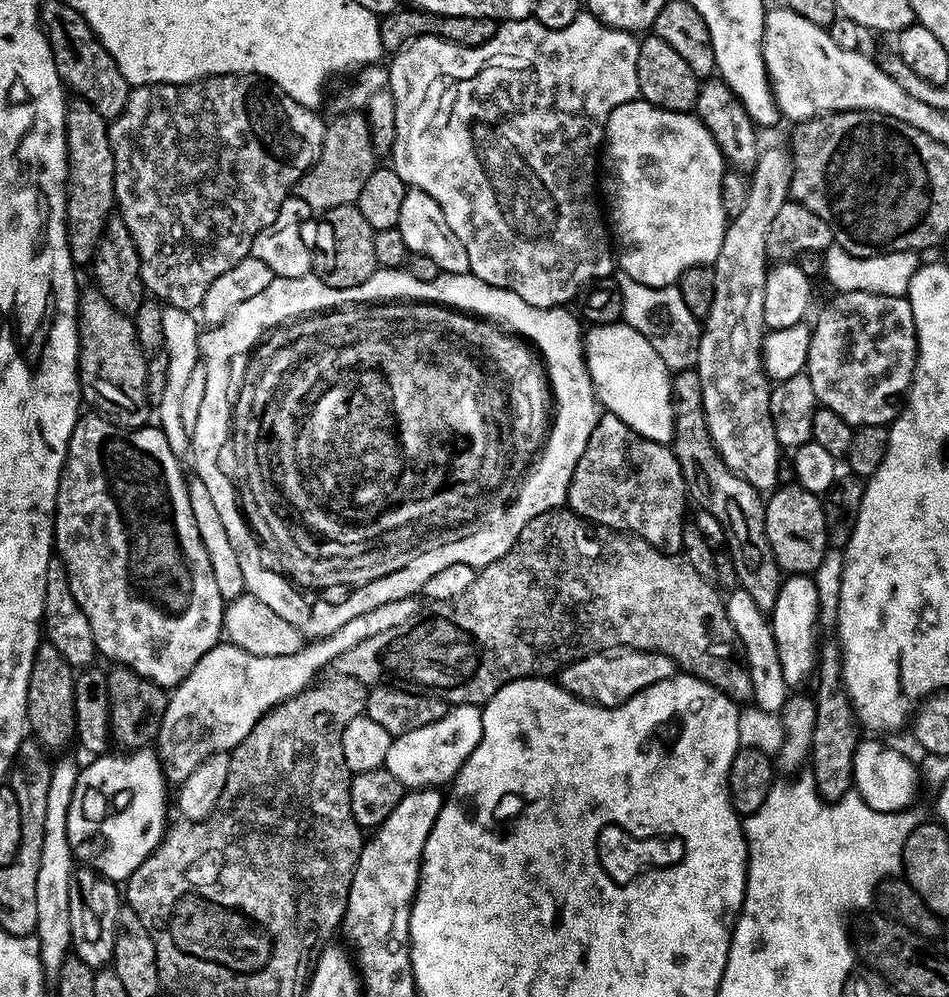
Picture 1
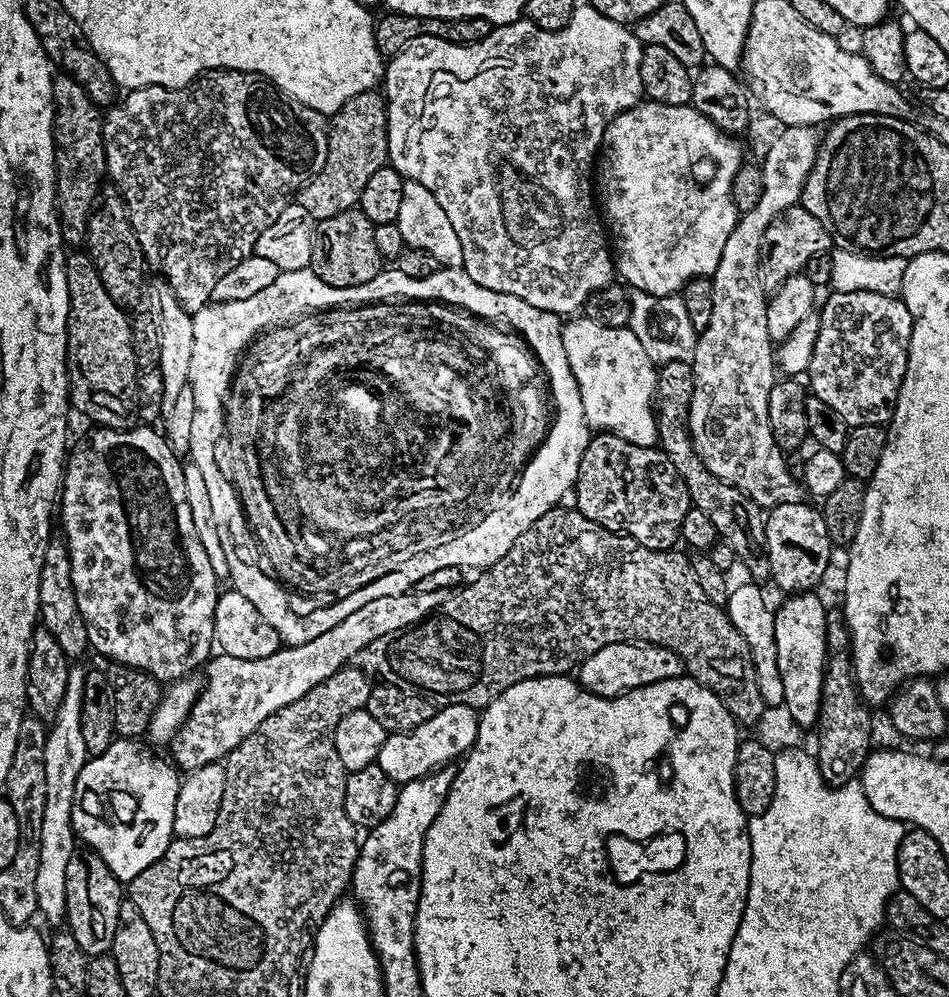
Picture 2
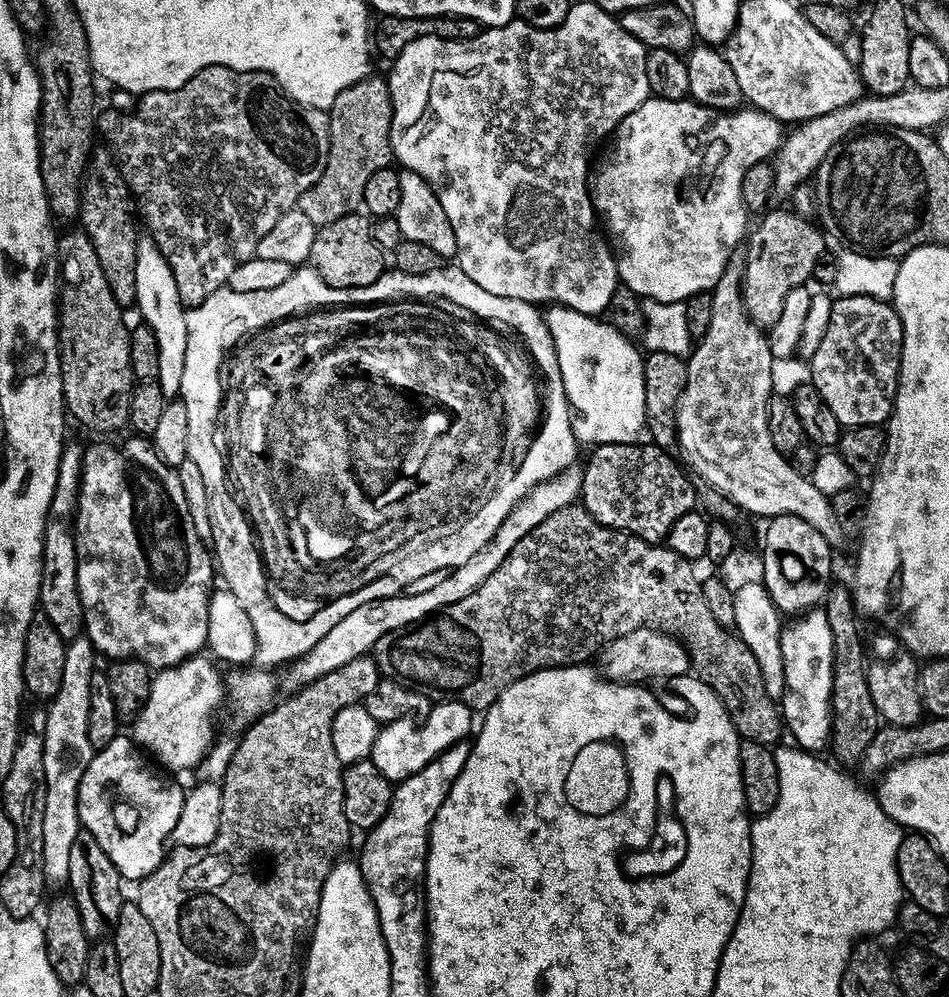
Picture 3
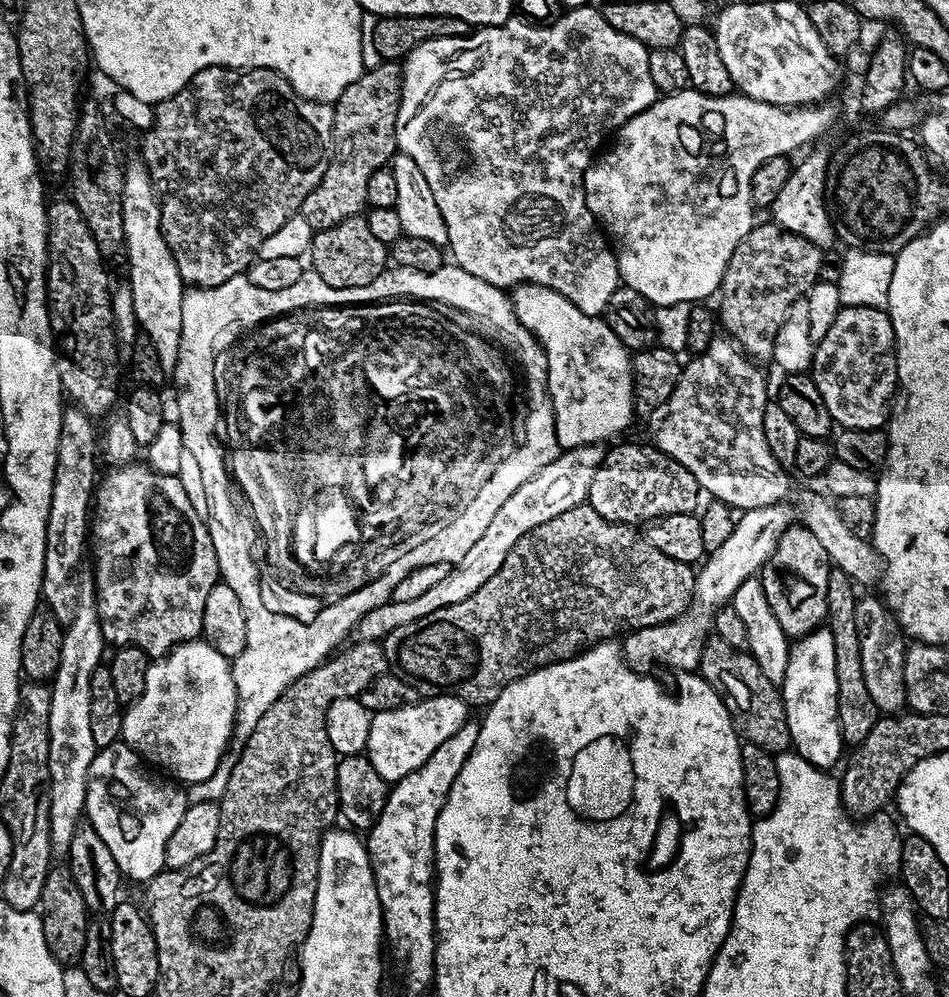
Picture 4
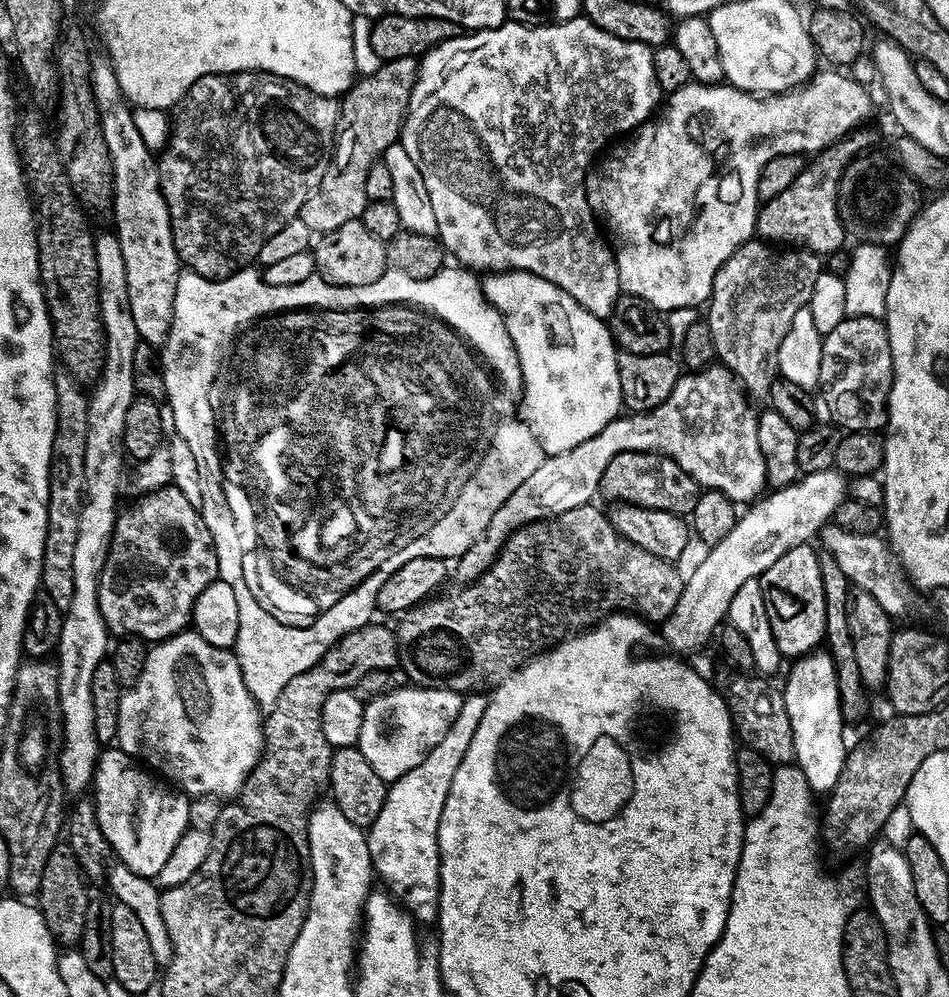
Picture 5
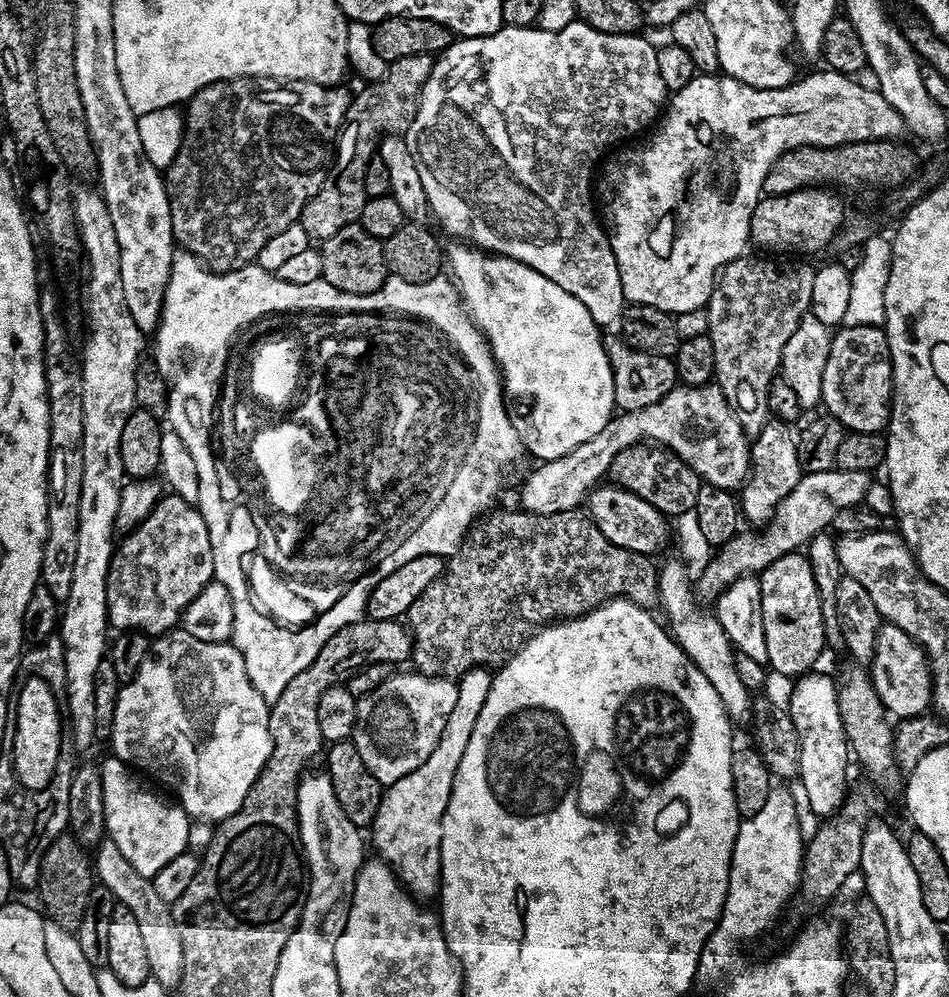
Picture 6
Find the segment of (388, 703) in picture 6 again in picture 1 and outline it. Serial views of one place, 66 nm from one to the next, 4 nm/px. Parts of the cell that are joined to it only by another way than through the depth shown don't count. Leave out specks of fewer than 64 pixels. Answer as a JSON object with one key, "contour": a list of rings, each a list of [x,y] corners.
{"contour":[[[458,704],[449,707],[447,714],[438,718],[438,722],[430,722],[430,726],[422,726],[418,730],[410,730],[395,737],[386,754],[384,767],[408,790],[436,788],[444,783],[447,785],[456,779],[460,768],[470,758],[481,738],[481,709],[474,704]]]}

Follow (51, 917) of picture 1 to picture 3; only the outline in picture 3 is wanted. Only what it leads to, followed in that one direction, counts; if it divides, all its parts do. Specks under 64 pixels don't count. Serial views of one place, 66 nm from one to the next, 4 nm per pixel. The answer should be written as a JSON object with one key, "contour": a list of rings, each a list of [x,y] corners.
{"contour":[[[81,634],[71,641],[66,647],[62,686],[46,708],[48,717],[42,754],[42,767],[46,769],[46,810],[42,810],[40,853],[44,879],[49,885],[67,885],[70,849],[74,838],[78,838],[82,831],[78,814],[78,786],[94,755],[94,749],[90,746],[90,734],[86,734],[86,722],[90,714],[90,678],[97,667],[96,660],[98,661],[98,653],[87,635]]]}

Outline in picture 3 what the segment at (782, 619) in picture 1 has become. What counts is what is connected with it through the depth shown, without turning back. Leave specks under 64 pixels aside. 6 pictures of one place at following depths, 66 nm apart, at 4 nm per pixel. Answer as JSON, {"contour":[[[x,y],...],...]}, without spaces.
{"contour":[[[823,607],[809,608],[780,629],[782,666],[786,670],[786,686],[782,697],[782,720],[786,732],[806,752],[819,753],[832,735],[832,655],[834,634],[826,622]]]}

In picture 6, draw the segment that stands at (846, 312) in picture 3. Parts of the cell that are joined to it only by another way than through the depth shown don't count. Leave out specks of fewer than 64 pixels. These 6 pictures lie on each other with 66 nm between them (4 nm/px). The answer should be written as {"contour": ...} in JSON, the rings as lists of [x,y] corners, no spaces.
{"contour":[[[879,324],[840,326],[835,329],[832,346],[822,378],[822,404],[827,415],[837,419],[848,432],[884,432],[892,417],[892,355],[888,336]]]}

